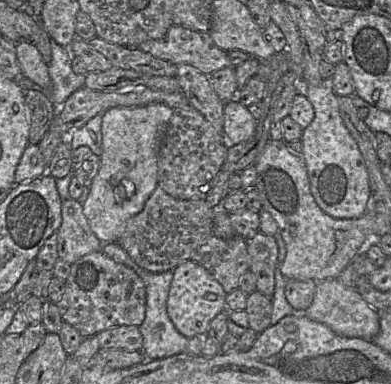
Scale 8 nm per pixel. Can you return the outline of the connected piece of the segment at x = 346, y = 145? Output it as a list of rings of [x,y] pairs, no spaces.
[[[323,80],[319,86],[307,85],[307,99],[314,108],[314,119],[303,129],[300,141],[315,202],[324,213],[335,219],[360,218],[368,211],[371,195],[369,174],[358,145],[339,114],[338,96],[332,80]]]

